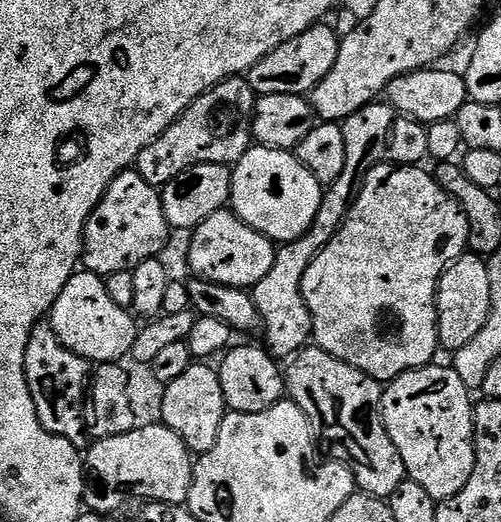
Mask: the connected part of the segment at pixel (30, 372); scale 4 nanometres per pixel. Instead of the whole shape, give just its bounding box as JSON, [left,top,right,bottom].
[24,321,92,447]

